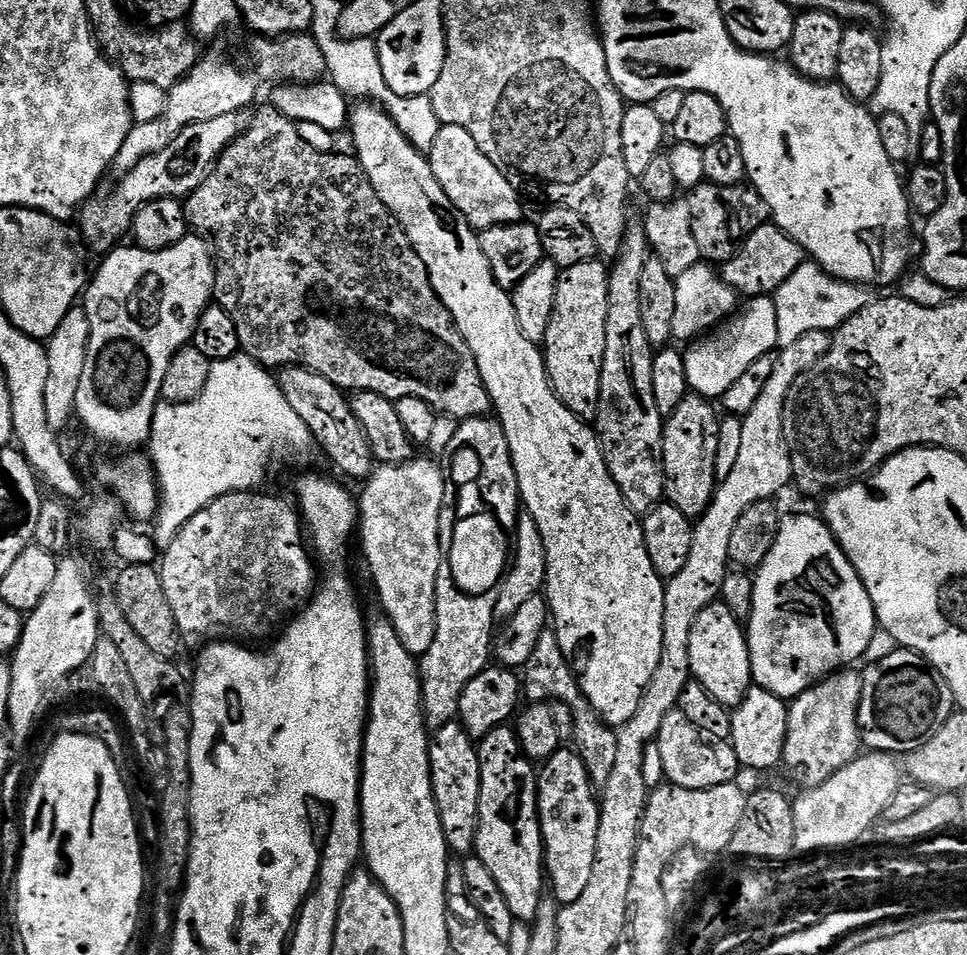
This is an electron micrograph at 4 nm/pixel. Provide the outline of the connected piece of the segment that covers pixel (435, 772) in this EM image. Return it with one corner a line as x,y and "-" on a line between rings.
453,722
435,729
428,745
432,789
449,849
464,858
475,849
476,826
480,823
480,754
463,724

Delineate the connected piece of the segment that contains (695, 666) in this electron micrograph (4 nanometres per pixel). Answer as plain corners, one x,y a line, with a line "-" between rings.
723,602
706,606
690,630
690,666
691,675
708,693
729,710
736,708
748,689
753,687
752,659
748,653
748,637
741,621
730,614

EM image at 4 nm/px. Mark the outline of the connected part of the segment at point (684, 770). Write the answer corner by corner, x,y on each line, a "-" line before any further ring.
679,710
666,714
666,719
662,722
662,730
658,730
654,741
654,752
661,758
664,780
686,790
710,790
714,786
730,784
737,779
736,775
741,775
742,772
731,743
703,736
698,726
690,726
686,714
682,714

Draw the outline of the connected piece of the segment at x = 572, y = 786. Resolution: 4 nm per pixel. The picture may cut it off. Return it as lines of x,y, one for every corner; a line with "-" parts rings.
561,747
549,760
543,761
538,772
536,807
540,814
544,866
550,892
556,895
557,905
578,902
582,890
590,886
590,874
596,865
600,800
582,758
571,747

